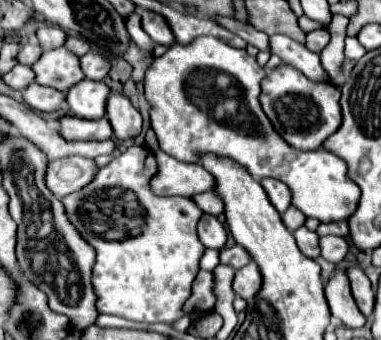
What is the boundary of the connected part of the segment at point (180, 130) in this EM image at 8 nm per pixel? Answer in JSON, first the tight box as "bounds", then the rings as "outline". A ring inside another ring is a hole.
{"bounds":[144,37,360,223],"outline":[[[198,37],[188,45],[174,43],[166,55],[152,61],[144,79],[146,101],[150,103],[150,121],[160,149],[188,163],[198,163],[198,153],[214,153],[218,157],[234,159],[244,165],[254,179],[274,177],[284,181],[292,191],[292,205],[306,217],[314,217],[320,223],[348,219],[348,215],[356,211],[360,189],[346,175],[346,163],[322,149],[298,151],[276,133],[260,105],[260,81],[264,75],[266,73],[256,63],[256,57],[250,57],[244,49],[234,49],[216,37]]]}

